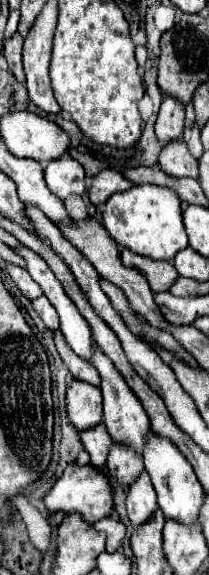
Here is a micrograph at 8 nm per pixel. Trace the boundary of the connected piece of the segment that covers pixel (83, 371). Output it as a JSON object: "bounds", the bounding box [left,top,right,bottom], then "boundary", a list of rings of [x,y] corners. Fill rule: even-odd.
{"bounds":[53,330,101,386],"boundary":[[[55,330],[53,334],[55,334],[57,352],[59,352],[61,360],[69,366],[71,374],[73,374],[75,378],[79,378],[79,380],[85,380],[85,382],[89,382],[89,384],[93,384],[93,386],[99,386],[101,380],[99,380],[97,370],[95,370],[89,362],[83,362],[83,358],[79,358],[79,356],[67,346],[67,342],[63,342],[63,334],[59,334],[59,330]]]}

